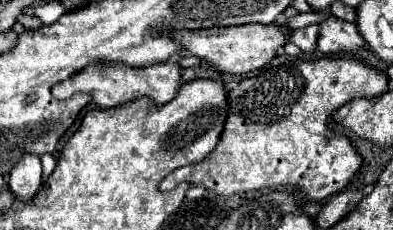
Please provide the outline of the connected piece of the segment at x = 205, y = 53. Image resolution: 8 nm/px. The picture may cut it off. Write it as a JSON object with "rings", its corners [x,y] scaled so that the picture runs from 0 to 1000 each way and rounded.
{"rings":[[[623,104],[623,113],[578,113],[578,122],[532,122],[532,130],[461,130],[440,139],[440,165],[471,200],[491,243],[506,243],[537,287],[552,287],[557,313],[578,322],[634,322],[659,304],[705,243],[705,217],[730,191],[735,122],[715,104]]]}

